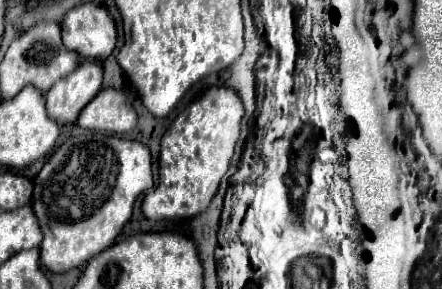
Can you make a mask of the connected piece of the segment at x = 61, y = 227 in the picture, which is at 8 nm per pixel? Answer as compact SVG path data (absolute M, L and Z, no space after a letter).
M100 132L68 138L34 182L32 208L44 232L40 262L52 272L66 272L110 248L132 216L136 198L152 184L152 158L146 144Z

